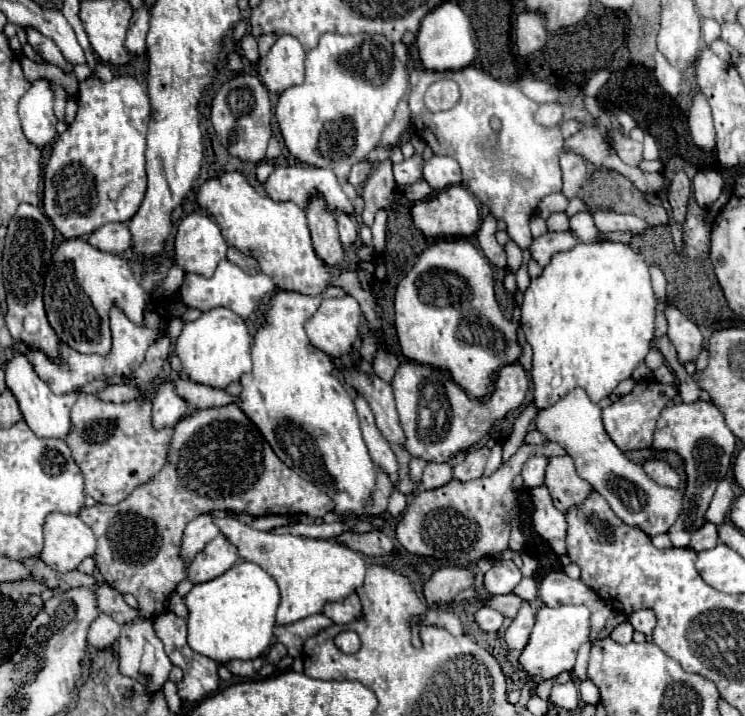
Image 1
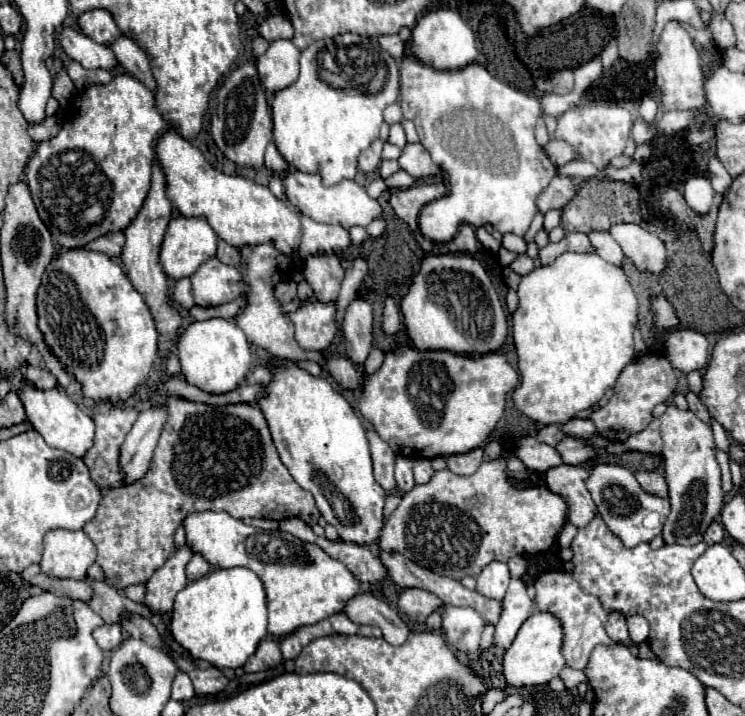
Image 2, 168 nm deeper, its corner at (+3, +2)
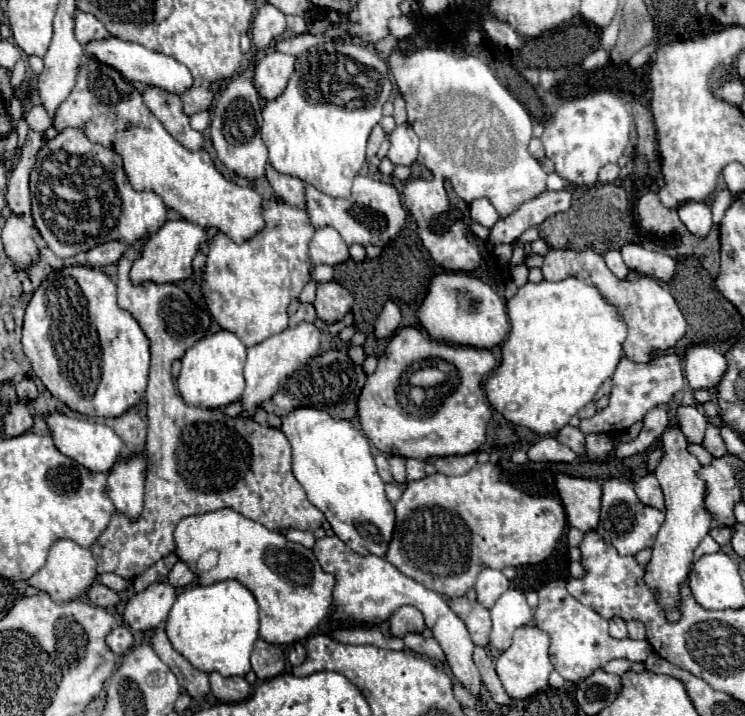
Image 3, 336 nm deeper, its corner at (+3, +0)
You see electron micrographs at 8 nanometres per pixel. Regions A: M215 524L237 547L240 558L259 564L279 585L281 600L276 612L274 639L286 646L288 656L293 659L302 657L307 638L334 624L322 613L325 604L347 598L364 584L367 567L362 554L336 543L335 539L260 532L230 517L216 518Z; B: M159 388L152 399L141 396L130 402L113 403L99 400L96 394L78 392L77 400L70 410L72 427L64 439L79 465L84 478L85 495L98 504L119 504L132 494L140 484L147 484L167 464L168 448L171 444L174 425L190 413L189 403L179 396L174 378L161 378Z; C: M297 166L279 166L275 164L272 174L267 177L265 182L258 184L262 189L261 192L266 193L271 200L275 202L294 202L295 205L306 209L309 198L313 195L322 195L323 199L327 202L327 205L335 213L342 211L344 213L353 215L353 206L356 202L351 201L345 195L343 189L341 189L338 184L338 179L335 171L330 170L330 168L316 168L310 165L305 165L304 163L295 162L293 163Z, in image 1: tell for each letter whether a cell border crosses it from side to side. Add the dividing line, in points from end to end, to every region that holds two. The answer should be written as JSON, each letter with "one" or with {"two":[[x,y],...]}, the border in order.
{"A":{"two":[[321,613],[315,613],[291,623],[276,625]]},"B":{"two":[[152,399],[152,424],[157,428],[166,425],[173,426]]},"C":"one"}

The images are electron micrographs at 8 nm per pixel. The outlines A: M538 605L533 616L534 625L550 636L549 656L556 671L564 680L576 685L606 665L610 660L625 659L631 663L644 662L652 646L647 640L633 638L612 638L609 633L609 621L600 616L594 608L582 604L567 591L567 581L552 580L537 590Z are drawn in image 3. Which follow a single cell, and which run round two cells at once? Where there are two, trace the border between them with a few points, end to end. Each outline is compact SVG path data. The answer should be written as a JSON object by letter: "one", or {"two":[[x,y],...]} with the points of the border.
{"A":"one"}

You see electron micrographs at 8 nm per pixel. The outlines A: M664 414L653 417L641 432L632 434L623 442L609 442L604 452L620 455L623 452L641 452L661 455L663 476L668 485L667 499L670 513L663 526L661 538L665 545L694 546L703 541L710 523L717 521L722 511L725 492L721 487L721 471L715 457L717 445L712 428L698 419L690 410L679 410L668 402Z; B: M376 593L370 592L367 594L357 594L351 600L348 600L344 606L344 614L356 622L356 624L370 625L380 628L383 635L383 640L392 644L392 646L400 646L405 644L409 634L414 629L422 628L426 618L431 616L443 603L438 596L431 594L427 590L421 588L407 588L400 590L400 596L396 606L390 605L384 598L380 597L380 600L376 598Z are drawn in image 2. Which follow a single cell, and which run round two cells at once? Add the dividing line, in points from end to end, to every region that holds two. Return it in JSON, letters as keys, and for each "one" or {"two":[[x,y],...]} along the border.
{"A":"one","B":{"two":[[396,606],[396,610],[414,628]]}}

